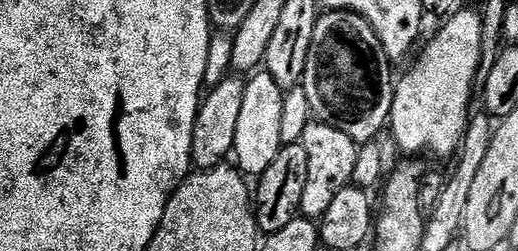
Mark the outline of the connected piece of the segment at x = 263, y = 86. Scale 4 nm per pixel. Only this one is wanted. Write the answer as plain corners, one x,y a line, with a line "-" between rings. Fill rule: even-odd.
265,69
251,74
246,79
244,109
240,111
240,125
236,127
233,154
238,155
237,166
247,176
261,177
276,161
277,155
284,146
281,141
281,126
284,122
286,96
287,92

